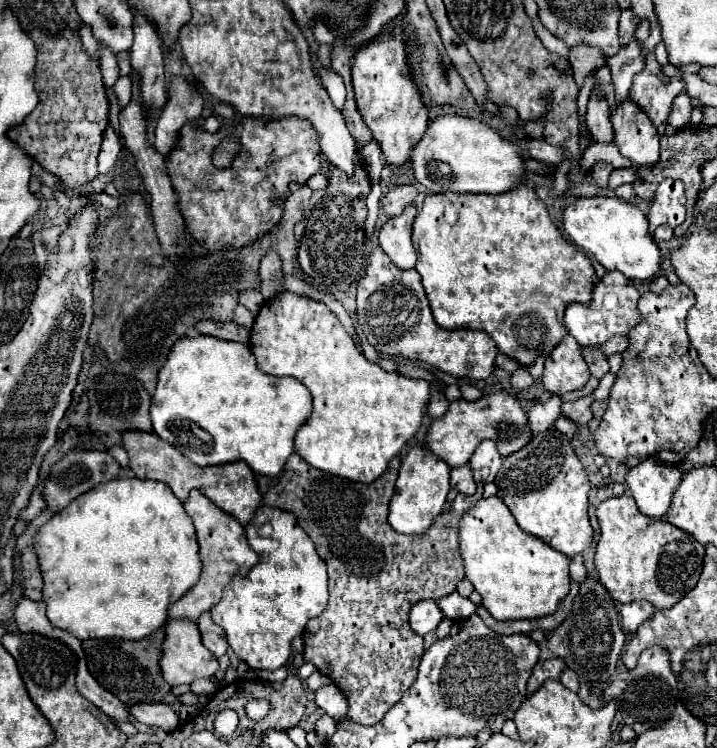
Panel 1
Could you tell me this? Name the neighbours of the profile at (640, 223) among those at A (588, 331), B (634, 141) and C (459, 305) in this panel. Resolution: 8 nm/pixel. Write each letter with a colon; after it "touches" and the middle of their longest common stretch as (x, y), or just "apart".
A: touches (624, 275)
B: apart
C: touches (576, 245)

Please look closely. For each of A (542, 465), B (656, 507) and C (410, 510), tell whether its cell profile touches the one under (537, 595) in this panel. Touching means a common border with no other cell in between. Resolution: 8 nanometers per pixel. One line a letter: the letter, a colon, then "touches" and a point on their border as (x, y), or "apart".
A: touches (527, 532)
B: apart
C: apart

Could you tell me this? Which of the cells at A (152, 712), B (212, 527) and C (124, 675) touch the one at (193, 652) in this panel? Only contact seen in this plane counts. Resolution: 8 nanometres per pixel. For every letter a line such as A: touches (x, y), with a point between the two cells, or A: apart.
A: apart
B: touches (182, 618)
C: touches (160, 659)

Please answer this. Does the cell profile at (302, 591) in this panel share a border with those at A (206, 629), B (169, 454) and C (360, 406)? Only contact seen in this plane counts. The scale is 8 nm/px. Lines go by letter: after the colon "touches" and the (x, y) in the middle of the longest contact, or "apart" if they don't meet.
A: touches (220, 627)
B: touches (253, 514)
C: apart

